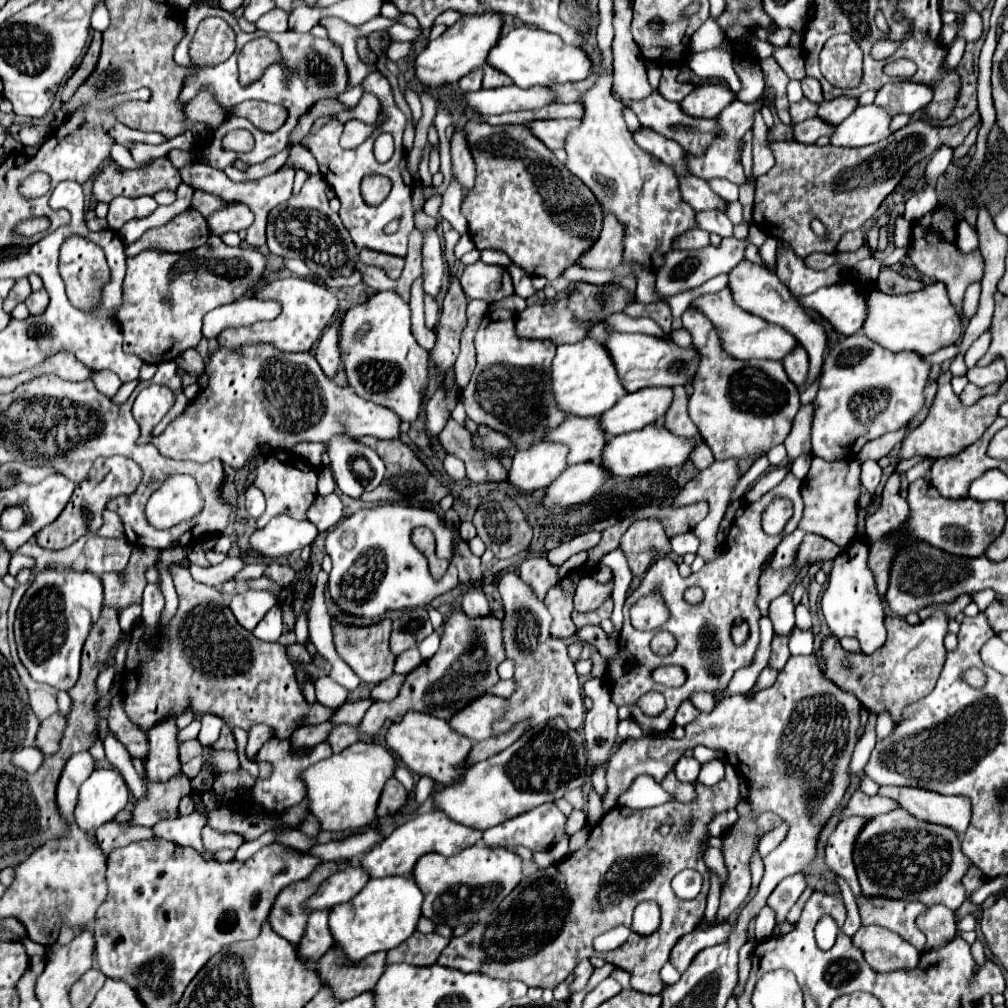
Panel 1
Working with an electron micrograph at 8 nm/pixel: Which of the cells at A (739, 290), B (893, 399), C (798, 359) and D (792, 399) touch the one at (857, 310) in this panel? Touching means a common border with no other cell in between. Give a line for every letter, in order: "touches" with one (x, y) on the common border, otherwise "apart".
A: touches (798, 303)
B: touches (851, 334)
C: apart
D: apart

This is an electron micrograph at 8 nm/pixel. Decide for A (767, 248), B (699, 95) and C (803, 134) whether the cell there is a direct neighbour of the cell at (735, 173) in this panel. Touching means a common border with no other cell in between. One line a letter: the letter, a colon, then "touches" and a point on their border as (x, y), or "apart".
A: apart
B: touches (725, 106)
C: apart

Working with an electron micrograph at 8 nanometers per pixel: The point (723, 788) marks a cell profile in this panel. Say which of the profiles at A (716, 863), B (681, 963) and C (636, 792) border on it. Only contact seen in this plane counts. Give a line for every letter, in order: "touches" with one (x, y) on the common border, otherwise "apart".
A: touches (704, 859)
B: touches (677, 940)
C: touches (644, 808)

